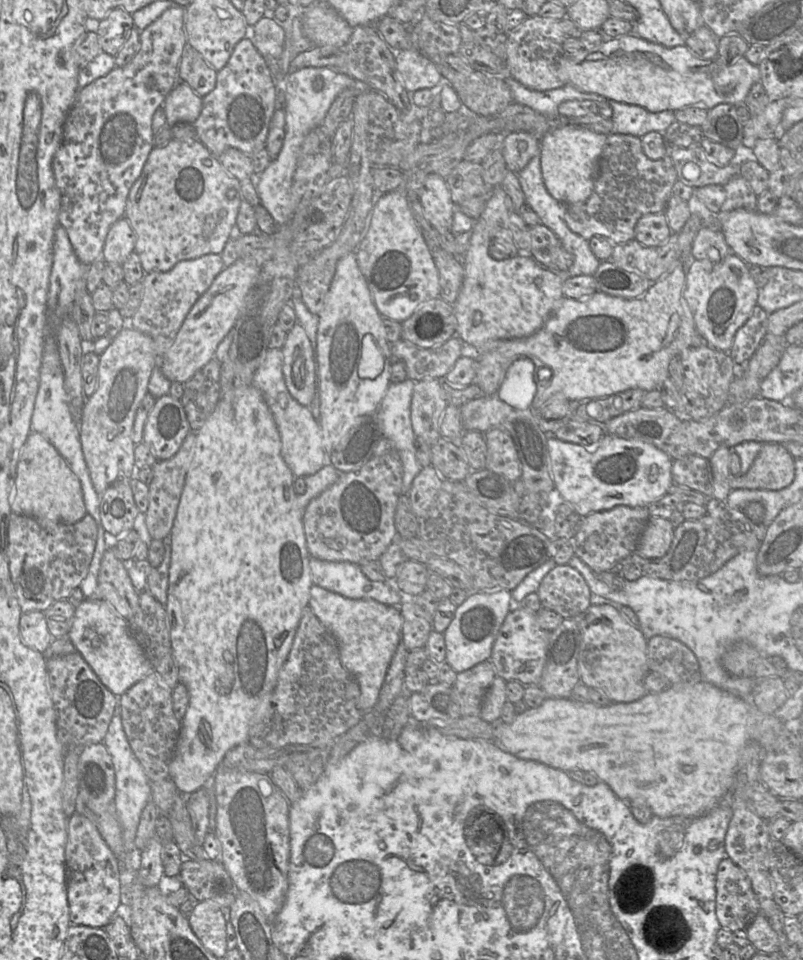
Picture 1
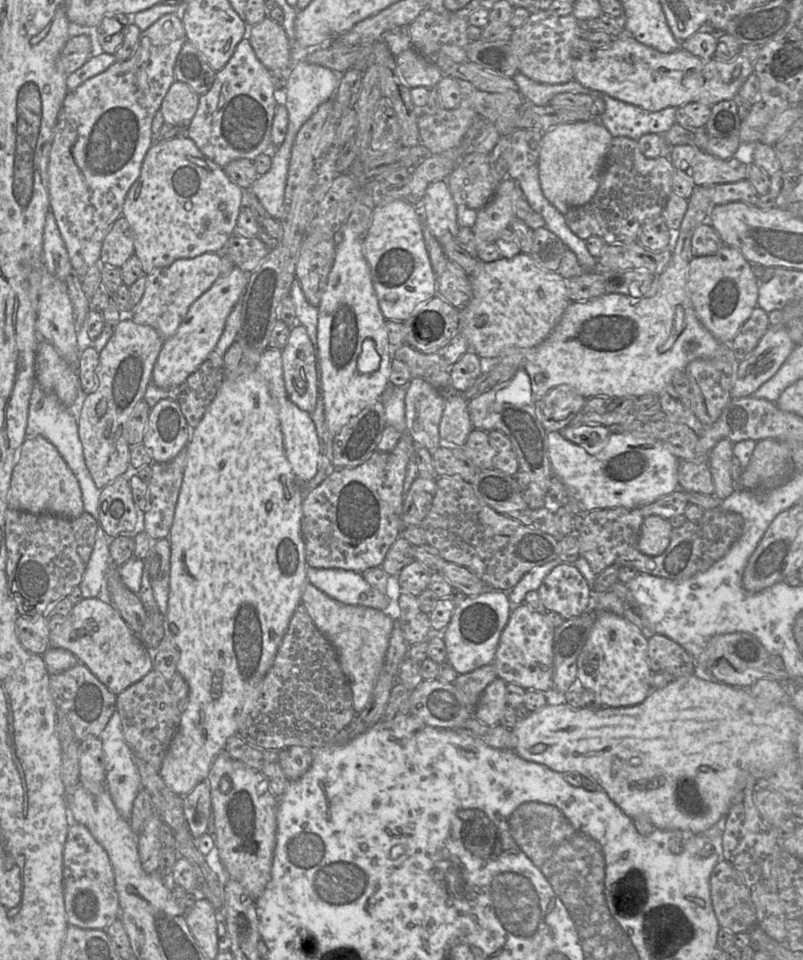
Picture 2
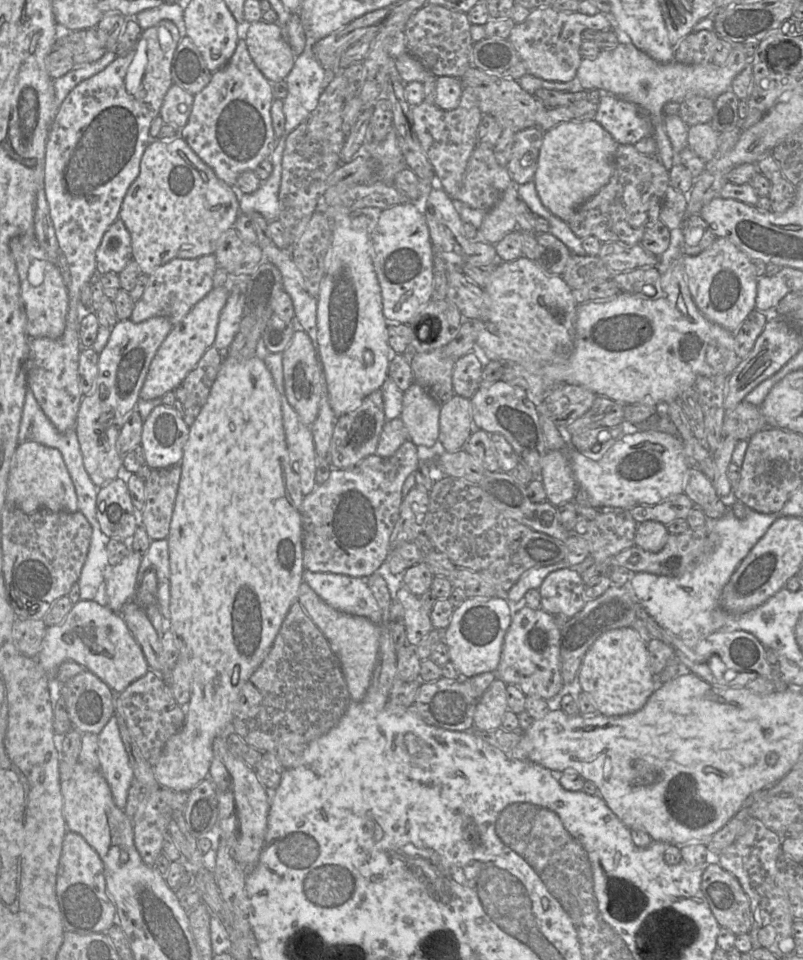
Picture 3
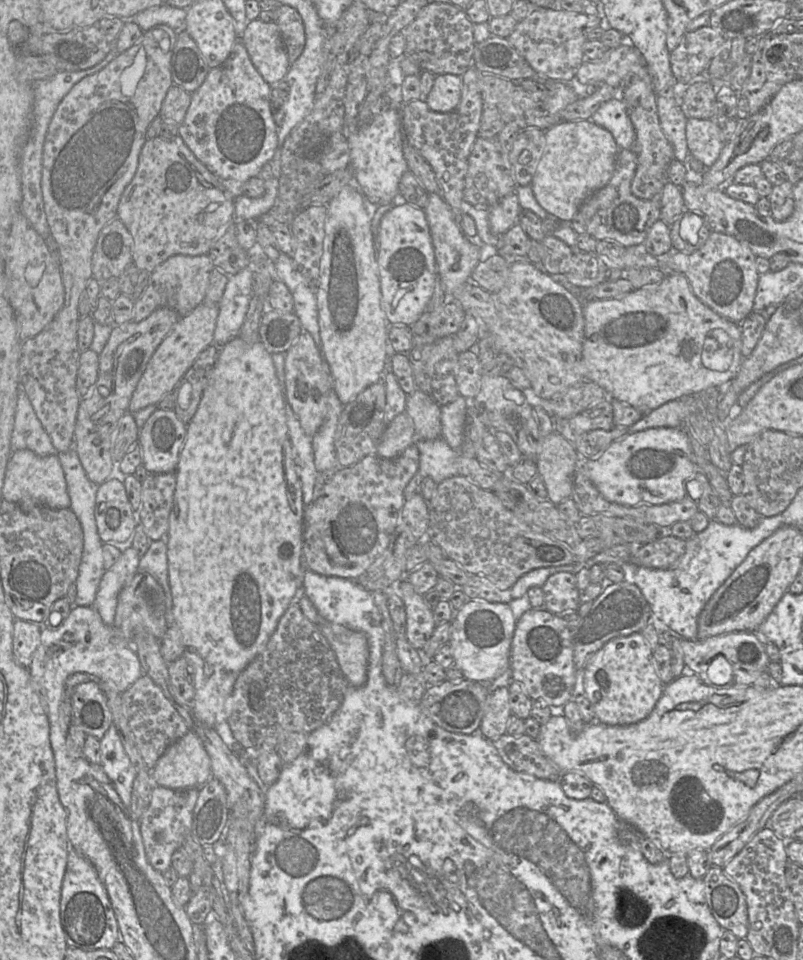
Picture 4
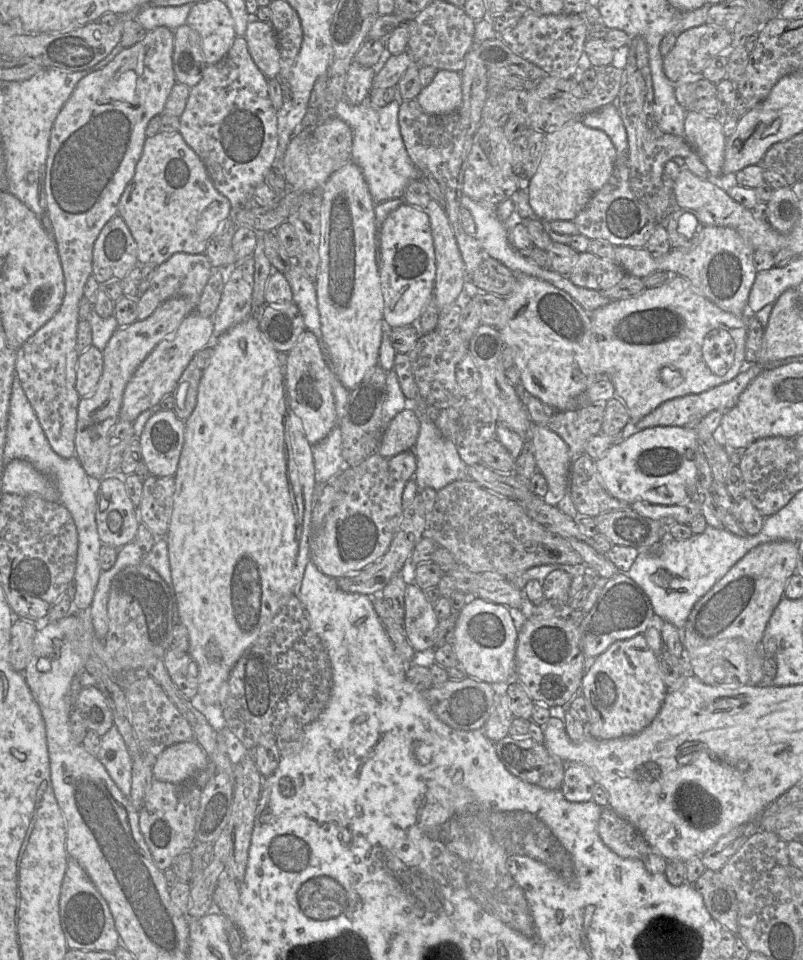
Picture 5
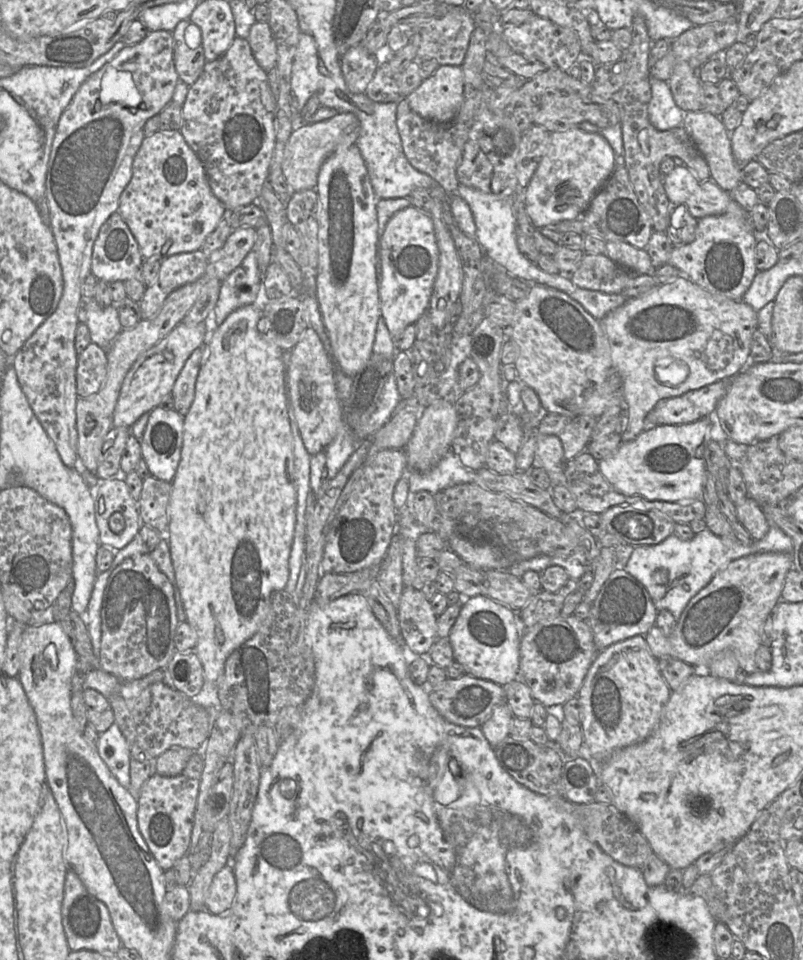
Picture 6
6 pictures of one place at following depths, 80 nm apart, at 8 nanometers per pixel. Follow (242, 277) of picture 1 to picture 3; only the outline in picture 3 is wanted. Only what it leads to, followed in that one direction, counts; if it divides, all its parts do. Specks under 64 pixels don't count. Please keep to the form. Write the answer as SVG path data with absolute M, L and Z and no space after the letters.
M229 285L213 288L173 327L153 358L139 398L153 400L175 391L186 376L197 366L204 353L214 345L217 326L222 309L229 296Z

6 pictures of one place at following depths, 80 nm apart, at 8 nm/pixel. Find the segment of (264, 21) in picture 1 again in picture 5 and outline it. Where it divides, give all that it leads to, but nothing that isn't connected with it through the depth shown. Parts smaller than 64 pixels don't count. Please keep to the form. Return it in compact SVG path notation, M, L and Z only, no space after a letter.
M251 18L244 37L259 70L267 79L276 78L280 71L280 50L271 23Z

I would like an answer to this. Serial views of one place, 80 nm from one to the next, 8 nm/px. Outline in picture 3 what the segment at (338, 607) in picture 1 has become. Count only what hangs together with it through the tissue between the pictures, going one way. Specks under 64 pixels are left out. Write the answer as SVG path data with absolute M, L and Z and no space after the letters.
M306 582L300 585L297 602L329 642L339 661L351 702L361 702L369 689L376 665L380 628L363 616L350 615L332 608Z

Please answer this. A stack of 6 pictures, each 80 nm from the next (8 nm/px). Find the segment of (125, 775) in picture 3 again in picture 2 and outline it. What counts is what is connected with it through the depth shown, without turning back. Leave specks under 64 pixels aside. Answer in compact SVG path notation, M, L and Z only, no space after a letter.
M115 711L99 736L106 770L106 785L120 815L130 821L133 802L142 788L134 753L126 743L120 716Z

